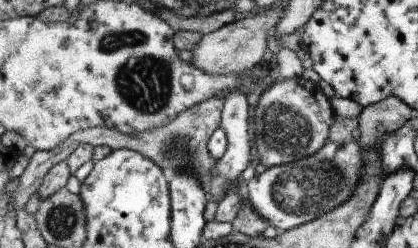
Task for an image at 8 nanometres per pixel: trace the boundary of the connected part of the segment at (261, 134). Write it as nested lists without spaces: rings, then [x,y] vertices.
[[[301,75],[273,83],[259,98],[255,122],[255,146],[266,168],[294,163],[316,155],[331,140],[335,113],[330,98],[318,83]]]

